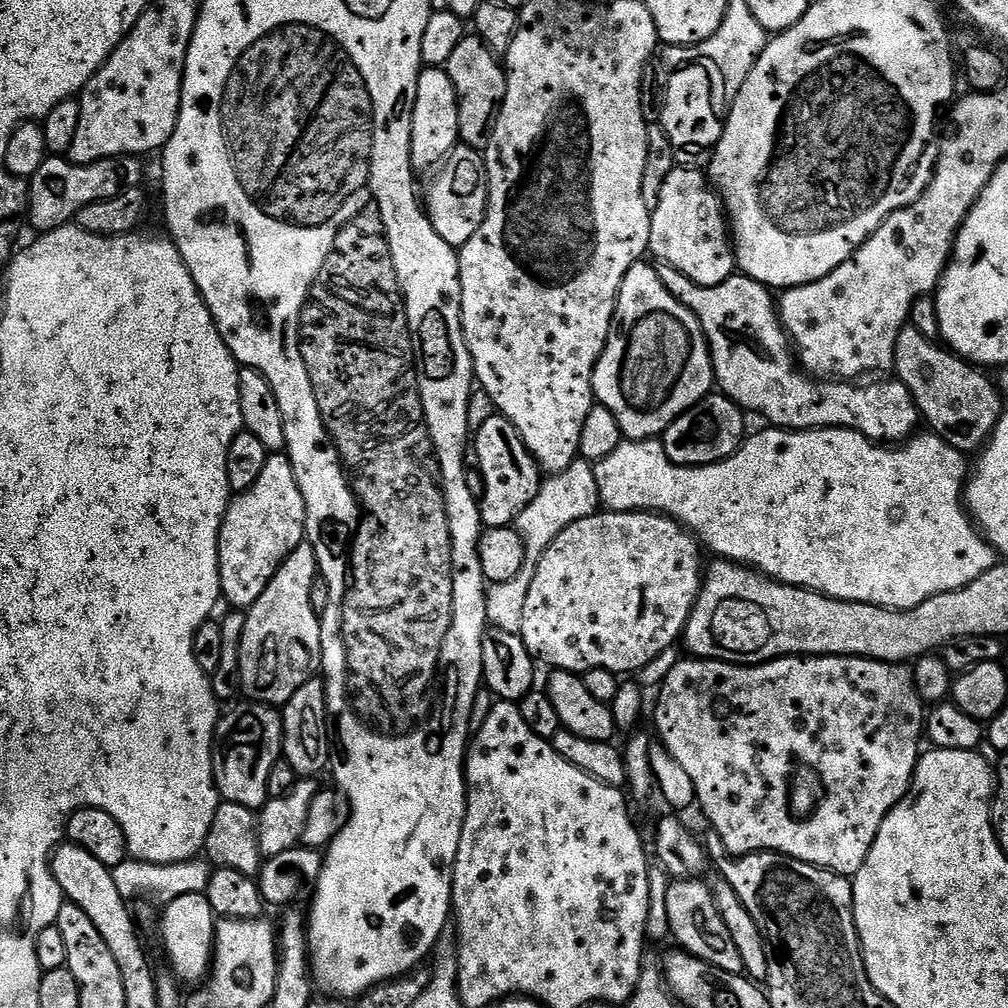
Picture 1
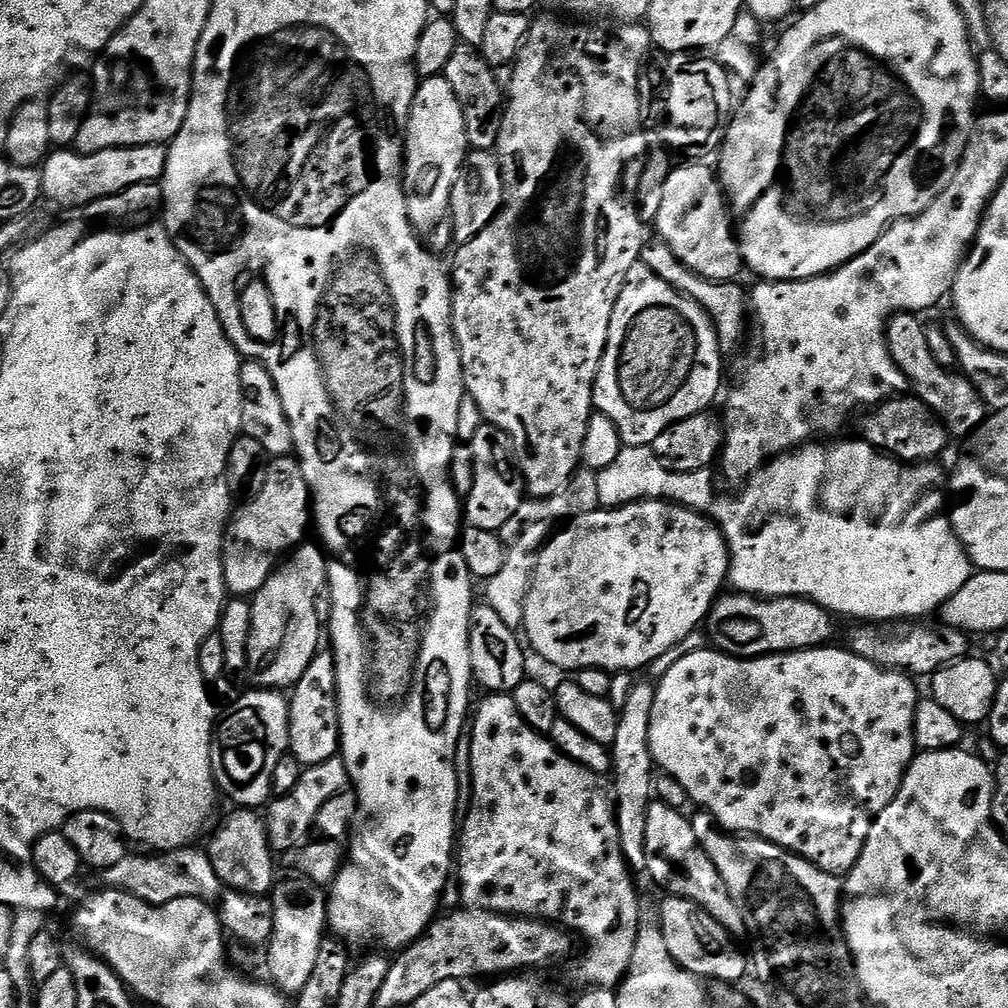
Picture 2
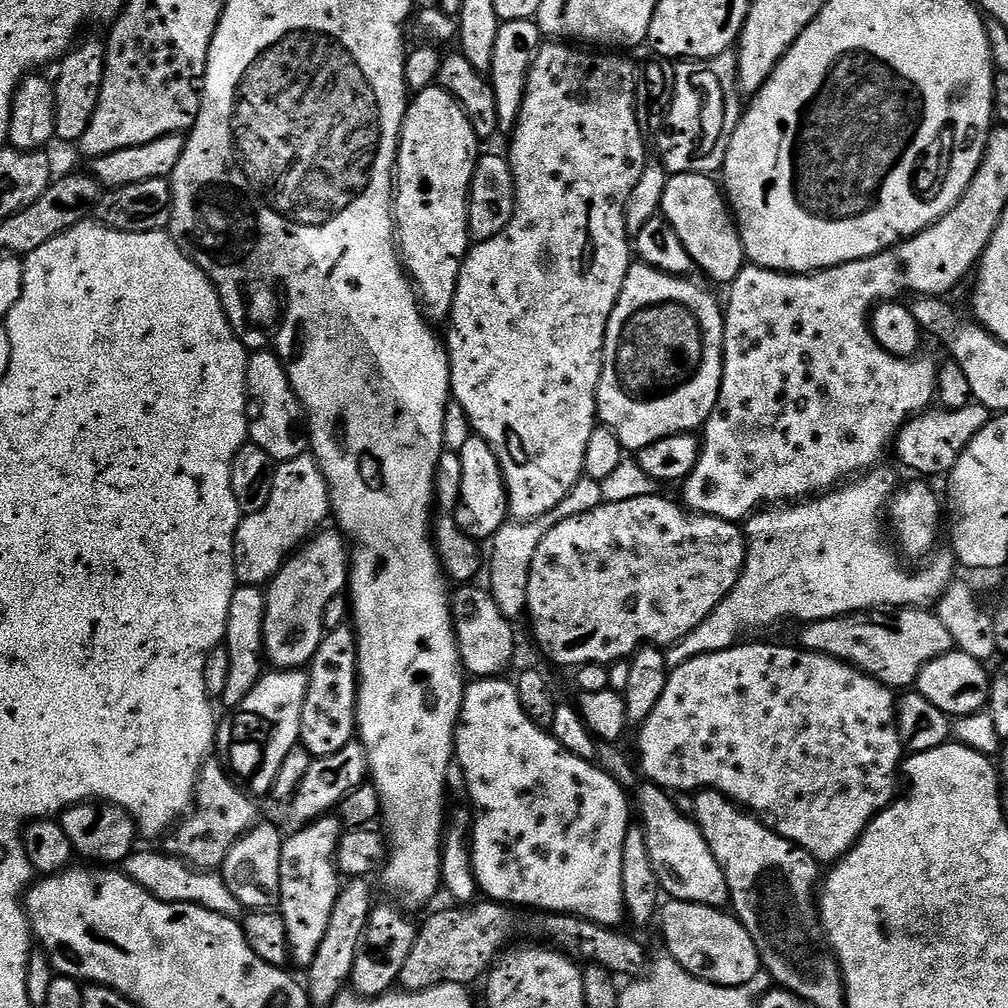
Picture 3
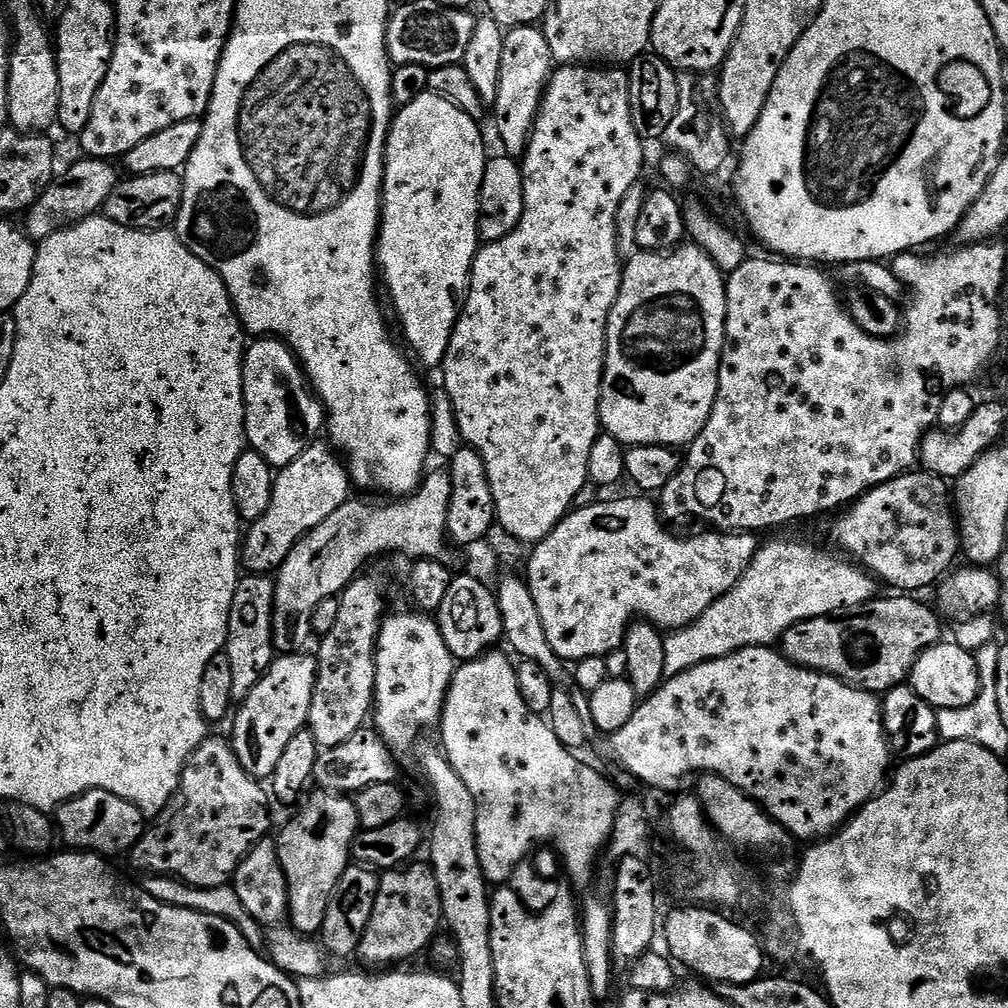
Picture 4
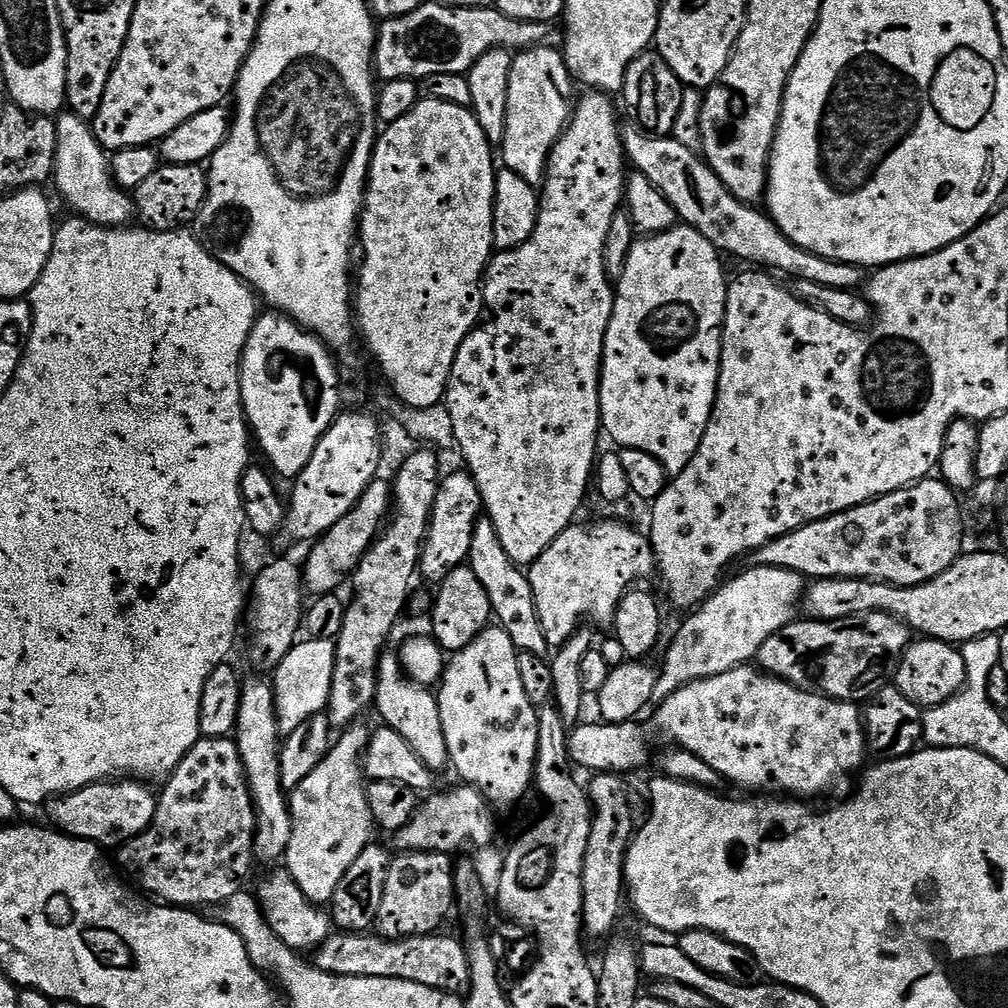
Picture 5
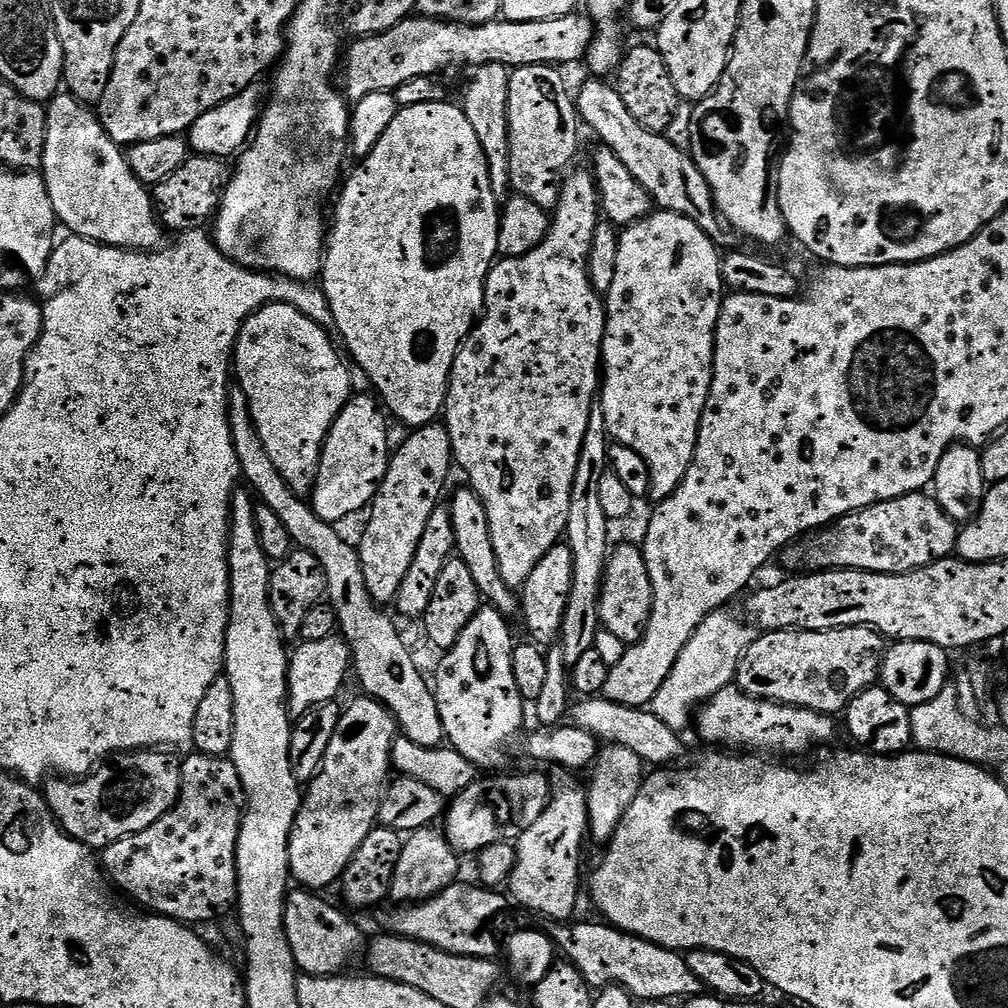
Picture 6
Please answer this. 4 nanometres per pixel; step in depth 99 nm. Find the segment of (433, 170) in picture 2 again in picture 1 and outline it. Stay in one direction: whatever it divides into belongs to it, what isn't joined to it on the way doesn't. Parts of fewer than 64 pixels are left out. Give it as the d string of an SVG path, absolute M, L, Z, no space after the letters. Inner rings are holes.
M428 66L418 78L416 101L412 111L412 166L413 169L432 168L443 165L460 138L458 130L458 98L454 82L440 66Z

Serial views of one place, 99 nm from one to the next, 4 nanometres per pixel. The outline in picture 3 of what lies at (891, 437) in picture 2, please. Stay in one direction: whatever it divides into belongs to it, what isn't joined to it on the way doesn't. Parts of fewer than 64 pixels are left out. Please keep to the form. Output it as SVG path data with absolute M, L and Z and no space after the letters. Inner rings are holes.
M975 402L966 405L964 408L949 410L937 407L936 412L925 410L906 421L894 439L894 453L905 464L906 467L920 478L932 478L928 476L940 476L951 472L954 462L970 446L974 434L982 430L990 419L990 413L987 408L983 408Z

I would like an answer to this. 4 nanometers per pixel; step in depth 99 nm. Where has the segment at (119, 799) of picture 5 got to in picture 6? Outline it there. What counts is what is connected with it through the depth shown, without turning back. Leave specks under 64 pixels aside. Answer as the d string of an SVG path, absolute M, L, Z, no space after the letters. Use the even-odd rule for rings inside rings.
M164 750L121 752L115 758L101 763L83 778L49 779L43 785L45 788L42 788L44 801L69 836L73 836L75 840L93 850L109 848L122 838L154 826L154 822L161 820L176 803L180 794L180 764L172 761L168 754Z

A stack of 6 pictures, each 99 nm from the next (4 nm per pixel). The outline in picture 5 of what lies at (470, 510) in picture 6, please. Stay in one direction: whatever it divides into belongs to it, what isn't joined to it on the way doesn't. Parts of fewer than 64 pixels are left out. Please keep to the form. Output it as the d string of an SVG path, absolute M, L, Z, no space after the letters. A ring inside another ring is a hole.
M481 518L474 526L474 542L470 542L470 554L466 564L476 575L478 582L482 582L486 598L490 598L495 623L506 634L510 634L510 642L514 642L516 649L547 657L550 649L546 642L546 634L542 634L542 622L538 622L534 590L530 590L525 569L514 563L510 554L506 554L506 550L502 550L502 538L498 538L498 530L494 530L491 520Z

